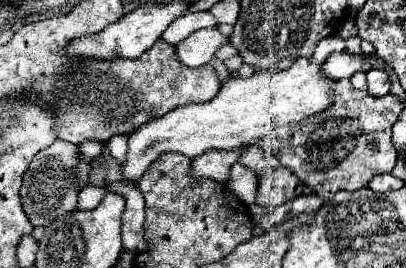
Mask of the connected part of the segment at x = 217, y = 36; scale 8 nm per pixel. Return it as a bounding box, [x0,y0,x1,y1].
[175,28,229,68]

